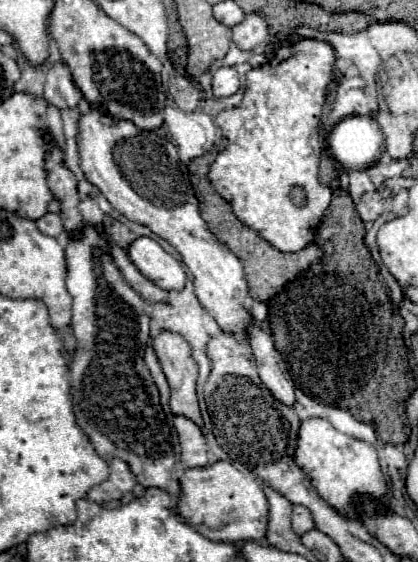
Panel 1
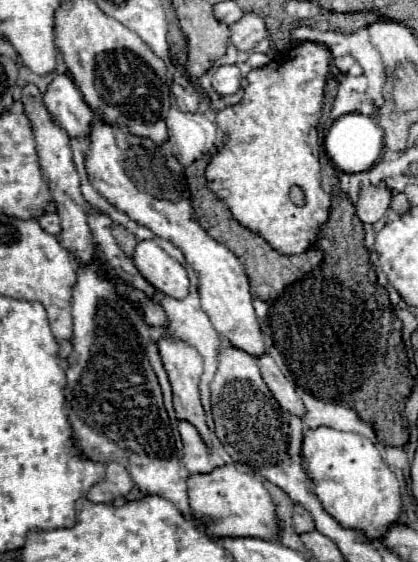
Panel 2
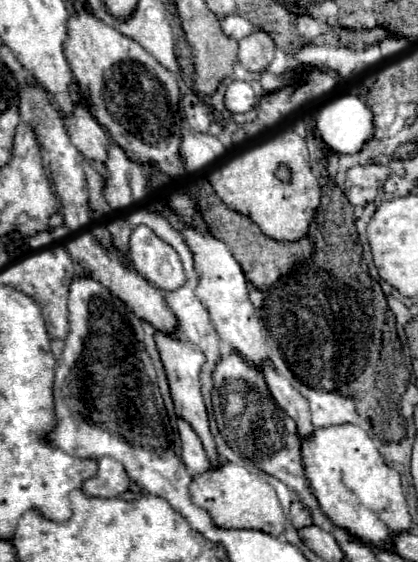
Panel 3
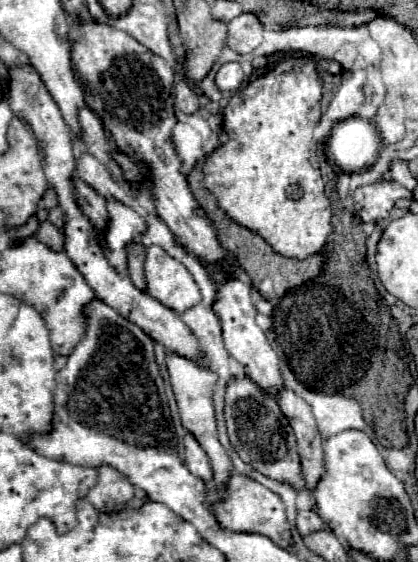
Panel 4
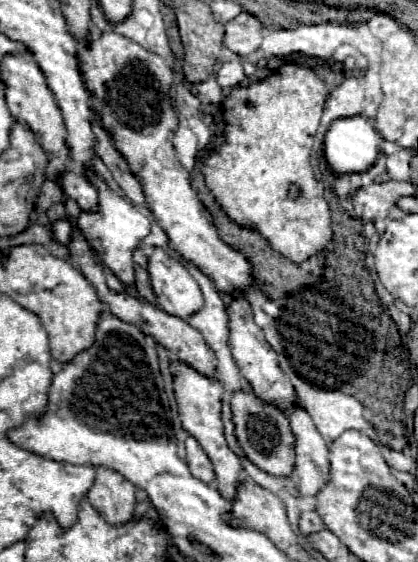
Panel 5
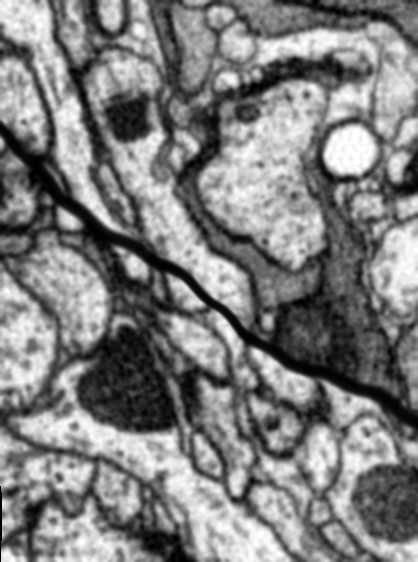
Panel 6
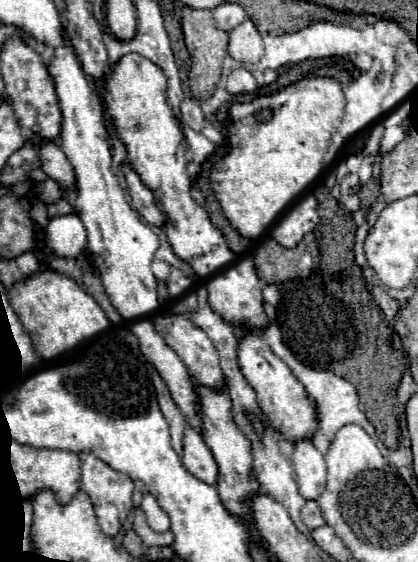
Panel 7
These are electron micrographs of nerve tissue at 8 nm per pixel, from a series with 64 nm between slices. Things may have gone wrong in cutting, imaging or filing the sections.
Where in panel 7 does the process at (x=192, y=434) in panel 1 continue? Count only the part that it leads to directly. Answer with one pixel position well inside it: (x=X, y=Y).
(x=199, y=459)

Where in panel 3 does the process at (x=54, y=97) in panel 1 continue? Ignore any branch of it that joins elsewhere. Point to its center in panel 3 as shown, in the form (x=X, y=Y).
(x=88, y=137)

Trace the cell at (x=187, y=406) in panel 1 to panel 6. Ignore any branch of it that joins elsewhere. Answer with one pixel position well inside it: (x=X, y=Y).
(x=214, y=407)

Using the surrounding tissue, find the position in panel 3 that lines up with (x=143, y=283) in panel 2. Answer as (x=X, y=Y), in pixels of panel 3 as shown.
(x=134, y=267)

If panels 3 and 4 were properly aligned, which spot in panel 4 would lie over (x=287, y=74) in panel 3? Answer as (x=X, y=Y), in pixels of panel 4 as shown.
(x=275, y=54)

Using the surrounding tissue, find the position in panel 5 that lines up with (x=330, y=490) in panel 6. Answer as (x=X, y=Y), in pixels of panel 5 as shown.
(x=323, y=501)

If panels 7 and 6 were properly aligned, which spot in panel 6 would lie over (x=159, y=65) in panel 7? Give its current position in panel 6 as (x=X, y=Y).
(x=147, y=63)

